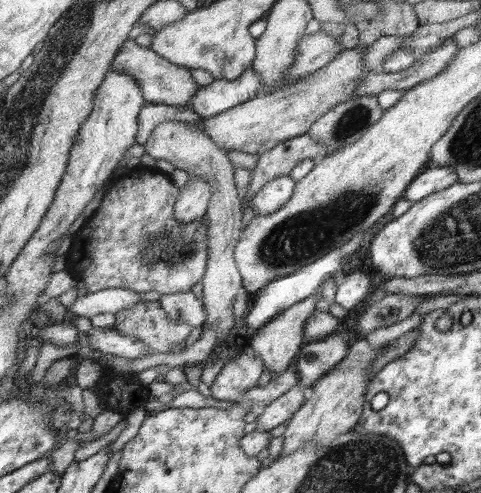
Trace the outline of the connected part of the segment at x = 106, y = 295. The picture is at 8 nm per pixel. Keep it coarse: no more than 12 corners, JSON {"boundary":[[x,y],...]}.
{"boundary":[[112,288],[80,294],[67,310],[92,318],[115,315],[142,301]]}

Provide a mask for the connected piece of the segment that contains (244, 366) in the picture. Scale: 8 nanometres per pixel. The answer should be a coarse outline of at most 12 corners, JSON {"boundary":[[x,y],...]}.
{"boundary":[[256,353],[223,366],[209,387],[212,398],[238,402],[264,370]]}

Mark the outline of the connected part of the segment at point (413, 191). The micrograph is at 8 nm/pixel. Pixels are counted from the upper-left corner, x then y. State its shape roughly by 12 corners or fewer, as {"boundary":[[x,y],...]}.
{"boundary":[[430,166],[404,198],[414,204],[458,181],[455,169]]}

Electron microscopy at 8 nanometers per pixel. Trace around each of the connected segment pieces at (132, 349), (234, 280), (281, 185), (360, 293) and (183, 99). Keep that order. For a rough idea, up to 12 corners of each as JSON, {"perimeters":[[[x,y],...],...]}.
{"perimeters":[[[114,328],[88,332],[90,346],[127,359],[143,357],[148,345]],[[160,123],[143,146],[215,190],[204,216],[210,258],[205,326],[225,343],[243,281],[234,248],[244,228],[235,169],[204,130]],[[290,176],[272,180],[254,194],[253,213],[270,217],[293,195]],[[359,269],[339,275],[334,302],[348,310],[375,289]],[[134,39],[111,63],[136,79],[147,103],[188,105],[191,69]]]}

